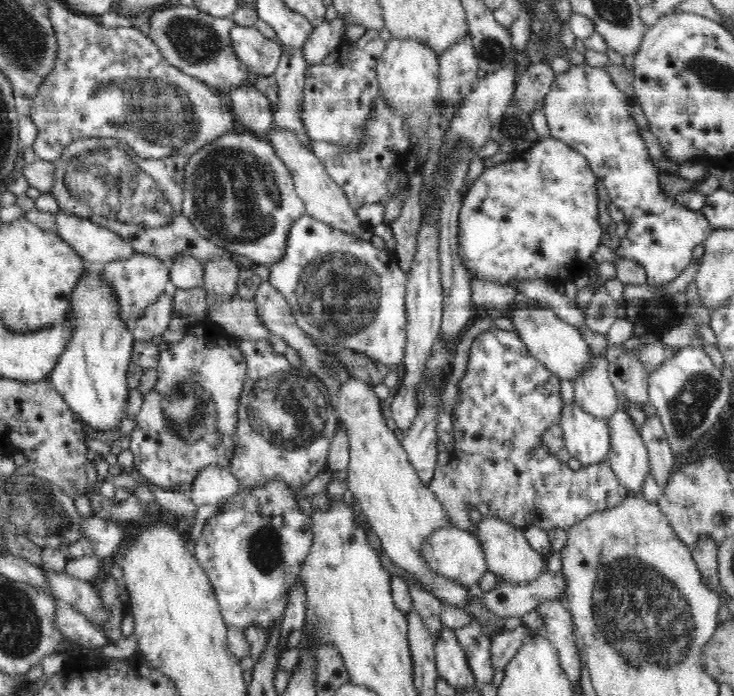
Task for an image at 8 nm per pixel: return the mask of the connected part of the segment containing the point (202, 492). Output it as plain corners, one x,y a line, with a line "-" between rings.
205,466
194,479
187,497
188,507
197,508
203,504
220,505
231,501
242,487
229,467

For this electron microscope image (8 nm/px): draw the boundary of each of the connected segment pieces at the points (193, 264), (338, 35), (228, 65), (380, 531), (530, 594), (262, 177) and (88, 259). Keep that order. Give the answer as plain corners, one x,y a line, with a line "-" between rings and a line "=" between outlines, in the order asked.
178,255
170,265
169,280
182,290
203,284
204,261
190,255
=
336,18
331,22
324,22
317,26
304,43
302,53
308,66
316,65
323,58
326,58
337,46
343,44
346,39
347,22
=
191,3
153,9
152,14
149,37
172,66
175,66
184,74
188,74
188,76
197,78
208,86
218,89
223,95
234,87
246,87
249,69
241,64
240,59
233,52
229,32
235,24
231,18
212,17
197,10
=
350,380
340,387
336,406
333,407
338,414
339,423
348,431
348,489
354,495
354,503
360,506
361,513
366,516
368,526
380,538
382,550
398,568
412,574
420,582
420,586
434,594
442,604
464,610
470,596
467,587
459,586
449,578
440,577
429,570
420,553
421,544
432,530
451,524
436,496
420,480
401,442
386,426
380,400
373,388
366,382
=
544,571
536,580
524,584
502,581
479,599
482,606
500,618
520,618
540,602
556,600
565,592
563,572
=
243,129
228,131
189,155
183,181
182,211
206,241
231,254
247,256
252,262
271,265
285,253
288,231
293,222
307,214
299,199
290,171
276,156
273,146
263,135
=
58,212
55,214
57,236
89,266
128,259
135,250
129,242
107,228
101,228
94,220
78,218

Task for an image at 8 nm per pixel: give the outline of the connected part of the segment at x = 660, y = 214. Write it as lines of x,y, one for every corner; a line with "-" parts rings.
572,65
565,73
557,75
541,107
551,136
565,142
587,159
599,183
606,187
611,202
624,213
628,230
615,253
643,266
646,283
650,286
666,286
672,282
690,264
692,250
702,244
714,228
709,225
701,210
696,212
680,206
674,196
660,189
660,174
646,150
640,128
630,115
628,98
614,85
611,75
602,67

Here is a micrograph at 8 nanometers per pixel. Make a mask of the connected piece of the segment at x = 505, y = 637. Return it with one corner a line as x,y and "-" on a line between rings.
518,626
512,631
502,631
491,639
491,665
493,670
505,670
506,665
512,660
512,657
517,653
524,639
530,638
532,634
537,632
531,631
527,626

